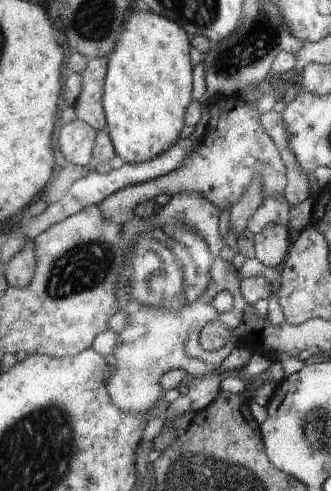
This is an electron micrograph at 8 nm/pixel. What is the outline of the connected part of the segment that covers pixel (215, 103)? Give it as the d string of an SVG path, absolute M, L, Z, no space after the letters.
M261 87L236 93L229 97L208 98L209 119L204 136L197 142L195 151L170 174L151 181L130 185L112 193L97 205L99 215L107 221L123 224L130 220L138 203L154 199L159 193L174 196L181 192L198 192L215 205L219 213L229 209L249 185L254 174L261 177L263 201L269 195L283 195L285 187L284 167L278 151L270 137L257 123L260 113L256 109L256 99L262 95Z

